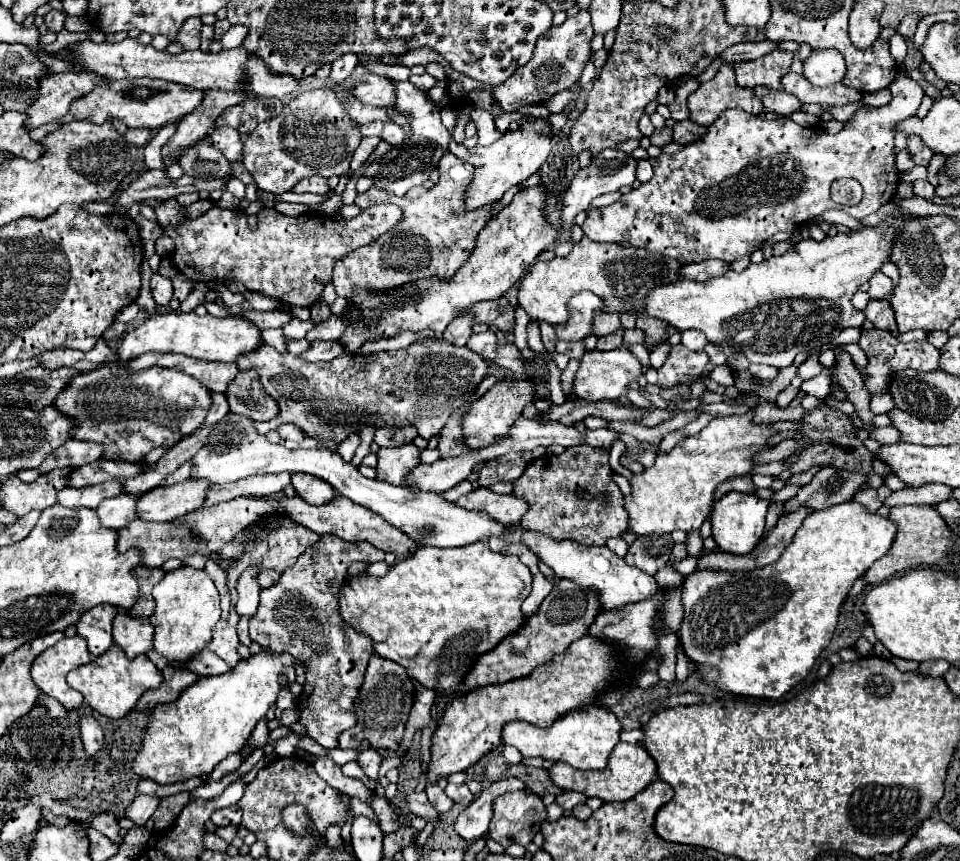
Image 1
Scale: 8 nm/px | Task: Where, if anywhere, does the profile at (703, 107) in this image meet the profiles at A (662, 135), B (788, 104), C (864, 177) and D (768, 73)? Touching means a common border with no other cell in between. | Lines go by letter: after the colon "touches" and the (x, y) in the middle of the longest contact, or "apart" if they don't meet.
A: apart
B: touches (759, 99)
C: touches (731, 108)
D: touches (738, 81)

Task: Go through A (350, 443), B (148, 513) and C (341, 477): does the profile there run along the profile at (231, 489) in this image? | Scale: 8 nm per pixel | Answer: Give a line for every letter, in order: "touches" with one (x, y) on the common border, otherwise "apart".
A: apart
B: touches (207, 494)
C: touches (251, 476)

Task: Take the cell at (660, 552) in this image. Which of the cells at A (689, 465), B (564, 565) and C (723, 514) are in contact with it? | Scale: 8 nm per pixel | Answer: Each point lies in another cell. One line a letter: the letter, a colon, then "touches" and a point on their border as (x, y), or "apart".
A: touches (654, 532)
B: touches (637, 568)
C: apart

